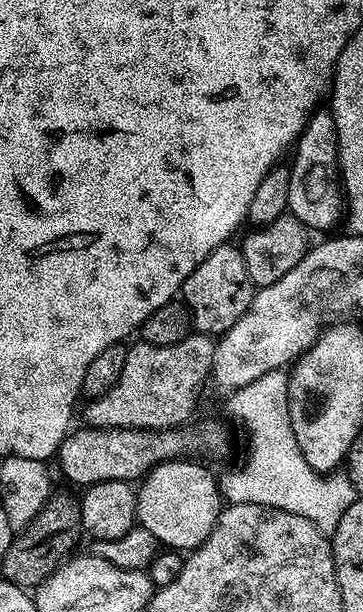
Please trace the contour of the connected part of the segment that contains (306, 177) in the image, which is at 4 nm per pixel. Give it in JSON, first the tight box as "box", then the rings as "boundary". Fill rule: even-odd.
{"box":[288,110,346,232],"boundary":[[[317,110],[306,122],[294,145],[296,157],[290,161],[288,212],[309,230],[324,232],[335,226],[346,212],[346,197],[340,174],[340,151],[331,111]]]}

